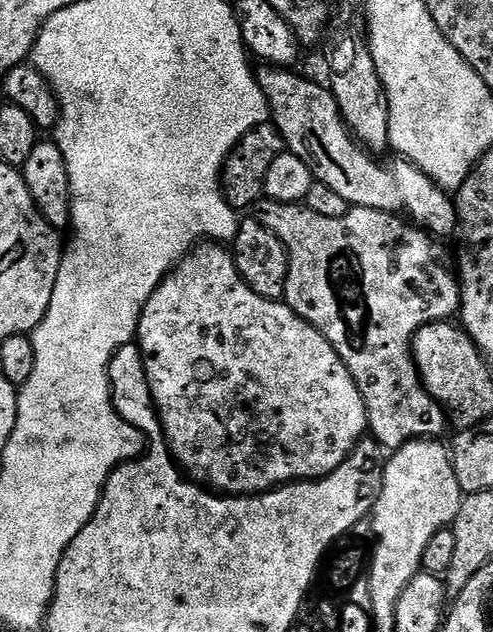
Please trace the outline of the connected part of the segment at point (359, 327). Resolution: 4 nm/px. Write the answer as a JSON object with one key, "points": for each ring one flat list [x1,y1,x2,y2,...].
{"points":[[266,201,261,204,261,207,262,224,268,229,272,229,272,233,276,233,276,237,280,237,280,241,290,258,284,302,286,306,291,307,299,317,312,324,327,339,332,345,332,349,336,349,336,353,344,361,348,373,352,373,352,377,360,389,360,397,364,401,368,431,374,442,378,444,379,448,386,450,387,447,387,452,393,453,399,447,403,447,405,443,411,443,413,439,438,439,442,437,446,427,448,428,448,416,442,410,441,405,427,393,426,387,418,377,418,369,414,366,414,357,410,353,410,342,424,324,449,320,453,316,450,314,453,311,455,314,460,307,458,280,455,272,451,268,449,271,442,264,442,259,438,256,437,249,434,248,435,240,427,232,411,225,405,218,389,211,377,211,367,207,351,207,348,213,344,213,344,217,320,217,320,213,312,213,312,209,308,209,301,203,271,203]]}

